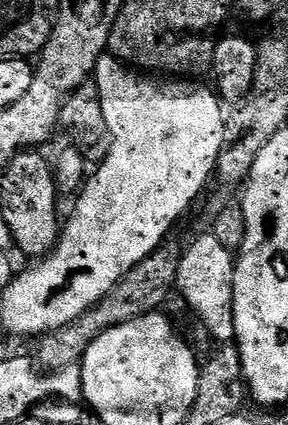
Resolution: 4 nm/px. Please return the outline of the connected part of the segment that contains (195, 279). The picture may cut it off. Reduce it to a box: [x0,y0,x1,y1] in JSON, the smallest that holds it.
[177,231,236,344]

